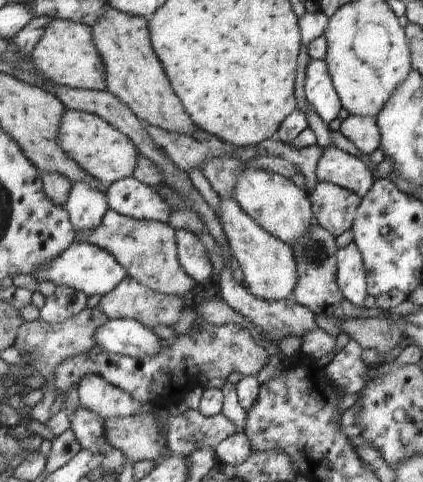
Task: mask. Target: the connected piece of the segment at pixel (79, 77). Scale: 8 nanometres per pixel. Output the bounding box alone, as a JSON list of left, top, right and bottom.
[32,19,108,90]

